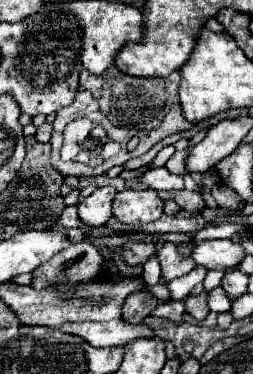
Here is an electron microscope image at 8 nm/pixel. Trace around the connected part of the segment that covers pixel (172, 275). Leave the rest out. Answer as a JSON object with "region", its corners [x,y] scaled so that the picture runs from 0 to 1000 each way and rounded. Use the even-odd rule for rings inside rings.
{"region":[[[652,650],[628,666],[628,698],[636,698],[636,714],[644,714],[644,735],[636,735],[644,757],[668,757],[668,751],[684,751],[700,741],[723,741],[775,714],[755,684],[715,693],[700,682],[684,650]]]}

